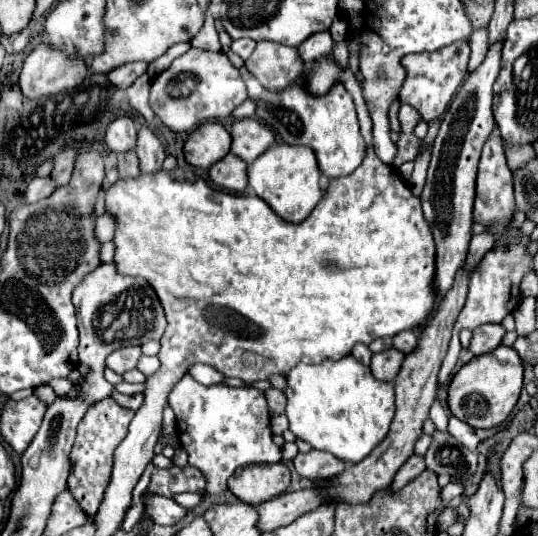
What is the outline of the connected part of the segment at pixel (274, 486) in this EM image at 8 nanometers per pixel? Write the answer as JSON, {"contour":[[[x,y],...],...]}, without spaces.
{"contour":[[[283,463],[249,465],[229,479],[229,491],[243,503],[259,505],[287,491],[291,473]]]}

